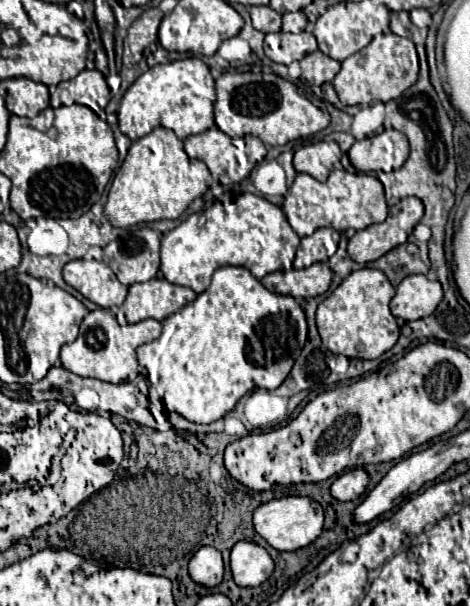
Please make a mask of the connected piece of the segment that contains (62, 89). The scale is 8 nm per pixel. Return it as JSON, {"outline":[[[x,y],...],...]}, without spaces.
{"outline":[[[82,70],[76,78],[62,81],[50,94],[50,106],[82,104],[91,108],[100,118],[106,119],[106,104],[110,102],[110,88],[98,70]]]}

